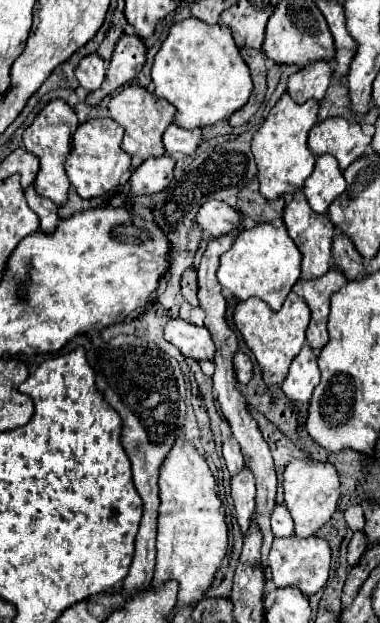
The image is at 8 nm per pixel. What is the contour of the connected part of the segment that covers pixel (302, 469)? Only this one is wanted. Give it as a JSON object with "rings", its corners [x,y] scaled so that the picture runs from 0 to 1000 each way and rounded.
{"rings":[[[774,737],[747,756],[747,798],[753,814],[774,833],[779,862],[821,862],[884,820],[895,801],[895,772],[879,746],[826,743],[816,737]]]}

